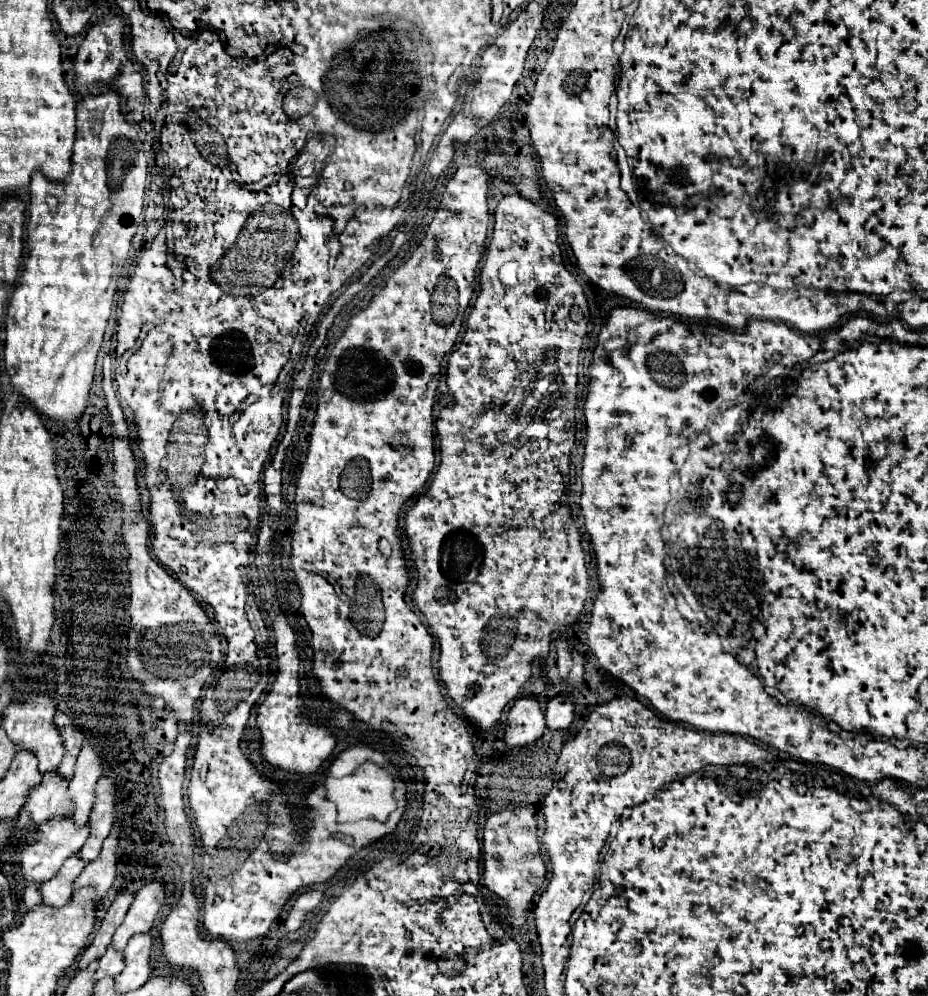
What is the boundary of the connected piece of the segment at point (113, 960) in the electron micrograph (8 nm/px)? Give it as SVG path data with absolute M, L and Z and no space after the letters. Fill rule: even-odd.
M108 946L106 954L98 960L98 970L96 970L96 980L104 978L104 976L112 976L116 978L120 972L124 970L124 960L122 960L122 952L116 952L112 946Z

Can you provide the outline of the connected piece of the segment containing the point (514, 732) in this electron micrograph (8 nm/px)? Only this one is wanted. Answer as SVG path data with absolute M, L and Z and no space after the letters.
M536 696L518 698L508 712L504 742L508 748L532 744L542 736L544 728L544 712L540 710Z

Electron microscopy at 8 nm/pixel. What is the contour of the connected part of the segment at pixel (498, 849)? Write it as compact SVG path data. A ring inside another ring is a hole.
M528 808L496 812L484 824L484 884L488 886L488 890L506 900L510 908L508 922L514 928L520 928L524 924L524 914L532 902L532 896L544 886L548 872L536 832L538 826L534 820L534 812Z

